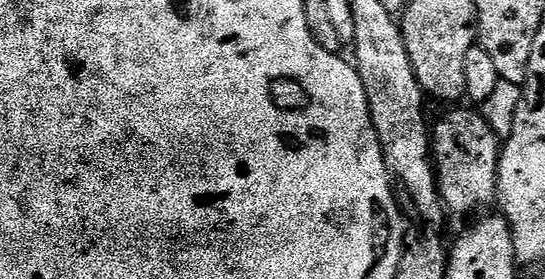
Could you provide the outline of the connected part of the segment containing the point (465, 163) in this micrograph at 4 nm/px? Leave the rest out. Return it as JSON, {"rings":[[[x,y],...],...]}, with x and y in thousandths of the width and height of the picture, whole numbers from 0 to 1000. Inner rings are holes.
{"rings":[[[837,380],[809,423],[789,473],[789,556],[800,609],[800,667],[807,677],[813,742],[837,774],[859,774],[879,731],[910,731],[910,613],[917,577],[919,502],[888,434],[886,412],[864,384]]]}

